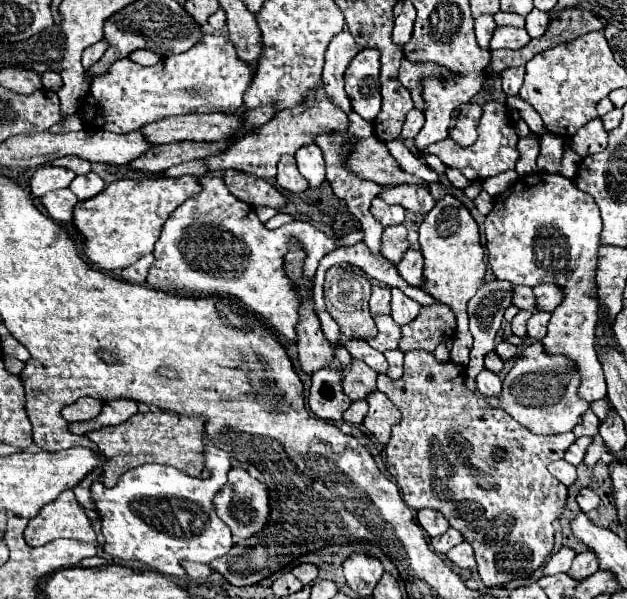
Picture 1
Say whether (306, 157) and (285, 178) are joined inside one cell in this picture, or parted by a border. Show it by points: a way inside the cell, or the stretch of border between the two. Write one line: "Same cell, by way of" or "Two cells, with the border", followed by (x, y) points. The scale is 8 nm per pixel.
Two cells, with the border (294, 157), (296, 158), (296, 163), (298, 169), (300, 170), (300, 173), (308, 180), (309, 188)

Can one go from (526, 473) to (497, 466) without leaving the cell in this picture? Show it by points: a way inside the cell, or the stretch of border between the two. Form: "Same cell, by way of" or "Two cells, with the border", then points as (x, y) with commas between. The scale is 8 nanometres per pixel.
Same cell, by way of (512, 472)

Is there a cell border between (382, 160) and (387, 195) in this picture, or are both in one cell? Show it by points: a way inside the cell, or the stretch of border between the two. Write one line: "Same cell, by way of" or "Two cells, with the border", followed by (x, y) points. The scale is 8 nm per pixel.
Two cells, with the border (386, 187), (403, 184), (421, 185), (427, 187), (431, 191), (432, 197), (435, 200)

